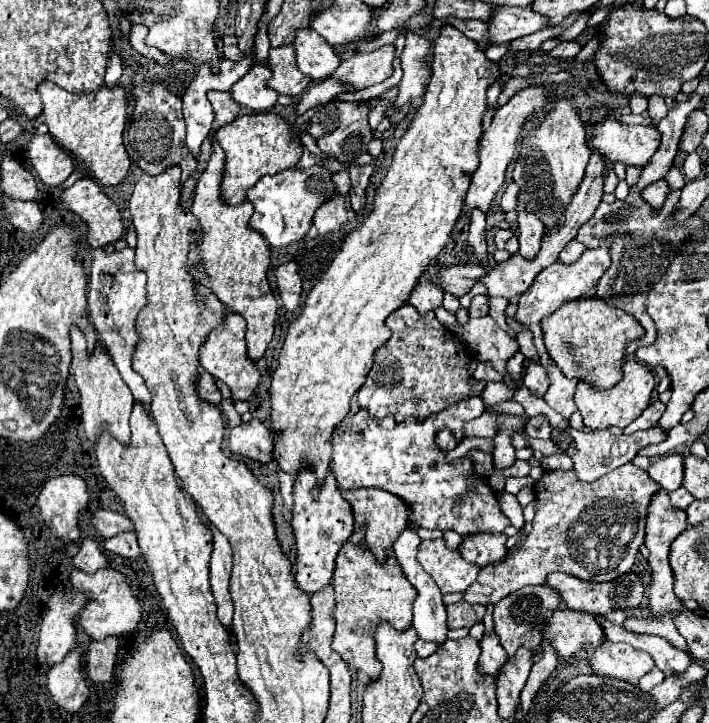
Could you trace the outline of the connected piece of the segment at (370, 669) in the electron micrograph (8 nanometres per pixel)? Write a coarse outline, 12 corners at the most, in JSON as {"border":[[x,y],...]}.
{"border":[[345,542],[335,558],[333,650],[379,674],[375,628],[411,624],[415,588]]}

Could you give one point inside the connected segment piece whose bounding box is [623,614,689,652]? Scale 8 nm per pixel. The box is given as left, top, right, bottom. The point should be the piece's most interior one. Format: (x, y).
(663, 626)

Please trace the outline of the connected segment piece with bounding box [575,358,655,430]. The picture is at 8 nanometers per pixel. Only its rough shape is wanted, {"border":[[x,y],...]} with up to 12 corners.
{"border":[[635,358],[605,392],[577,384],[585,428],[625,428],[649,406],[655,378]]}

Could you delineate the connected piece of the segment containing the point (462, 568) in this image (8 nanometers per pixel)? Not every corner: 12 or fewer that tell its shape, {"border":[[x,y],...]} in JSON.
{"border":[[445,540],[417,558],[443,594],[463,592],[481,570]]}

